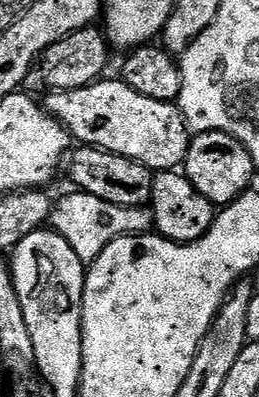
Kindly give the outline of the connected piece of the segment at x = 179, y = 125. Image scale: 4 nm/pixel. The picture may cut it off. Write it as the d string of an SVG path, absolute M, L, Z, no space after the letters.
M103 77L80 89L51 91L45 96L44 106L79 144L132 157L132 161L140 161L155 173L181 168L186 162L192 132L177 102L152 101L121 78Z

